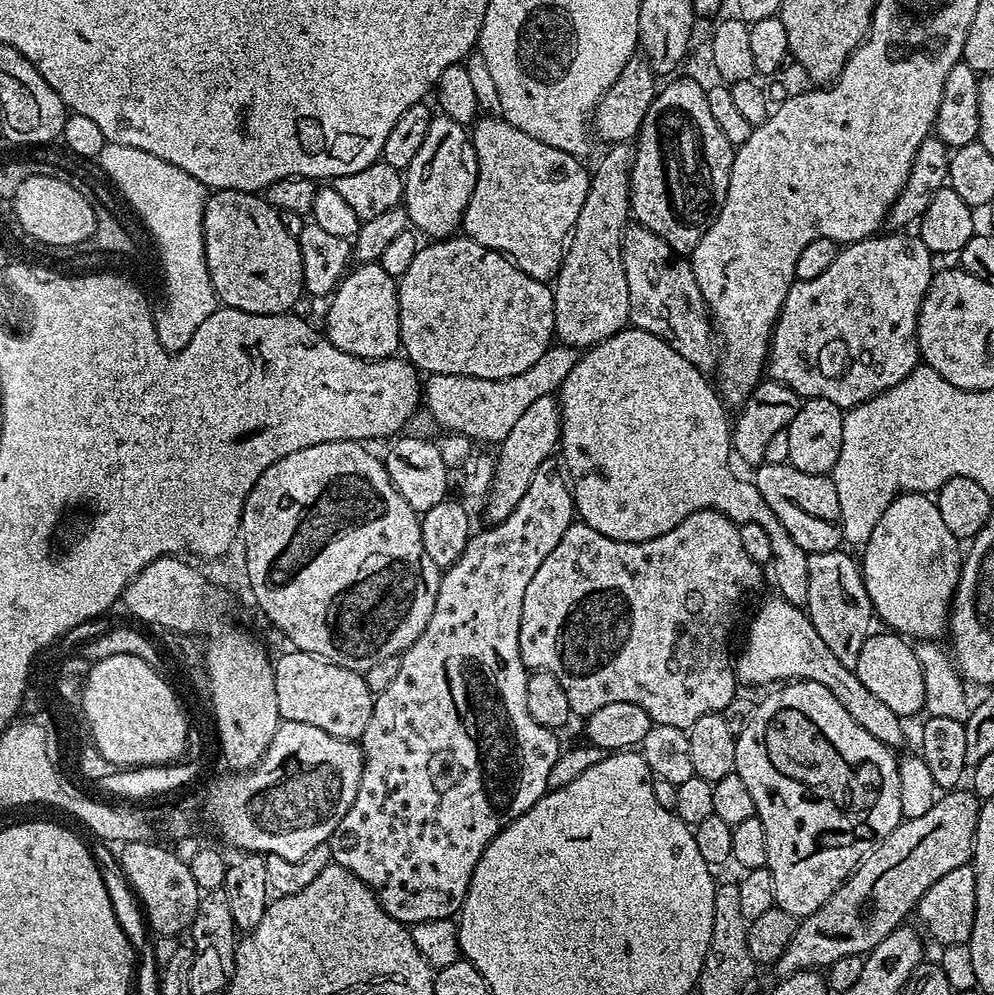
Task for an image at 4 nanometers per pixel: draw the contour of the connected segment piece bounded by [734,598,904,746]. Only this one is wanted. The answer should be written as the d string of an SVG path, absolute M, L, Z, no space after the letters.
M773 598L761 606L760 613L753 618L752 625L748 628L748 645L740 657L735 657L734 667L737 681L741 685L775 685L777 682L801 680L818 682L826 686L826 690L830 690L830 694L834 694L834 698L838 698L838 702L846 706L846 714L850 714L850 718L854 718L854 722L858 722L862 730L874 734L878 742L895 746L904 740L901 717L896 716L894 710L885 706L876 695L870 694L870 690L862 686L853 669L842 666L842 662L838 662L834 654L830 654L830 646L826 646L826 642L818 638L818 630L814 630L807 611L795 604Z

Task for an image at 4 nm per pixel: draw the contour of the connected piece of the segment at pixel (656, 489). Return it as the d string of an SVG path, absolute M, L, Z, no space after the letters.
M627 326L612 337L606 338L599 344L588 348L579 357L577 364L570 374L567 374L558 389L558 399L560 401L560 442L558 445L559 455L564 455L563 471L572 490L572 503L574 512L583 523L598 530L606 538L614 538L622 542L642 542L650 538L658 538L678 522L682 522L690 514L698 510L712 508L715 512L721 512L730 517L736 524L748 524L758 522L768 514L768 508L764 507L762 494L755 486L748 488L724 488L724 483L728 480L728 459L733 459L732 450L732 430L730 418L724 413L726 409L725 401L715 387L708 385L708 380L704 377L705 373L697 368L695 364L686 362L674 346L670 346L662 338L650 334L646 330L635 326Z

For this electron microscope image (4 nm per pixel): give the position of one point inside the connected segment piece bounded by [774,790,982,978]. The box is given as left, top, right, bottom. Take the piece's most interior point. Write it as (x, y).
(885, 888)

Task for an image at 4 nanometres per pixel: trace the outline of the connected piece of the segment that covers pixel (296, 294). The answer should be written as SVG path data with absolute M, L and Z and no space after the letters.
M233 188L213 191L204 201L204 253L216 299L225 308L255 316L282 316L291 313L305 295L302 254L296 237L282 226L280 212L272 208L263 195Z

